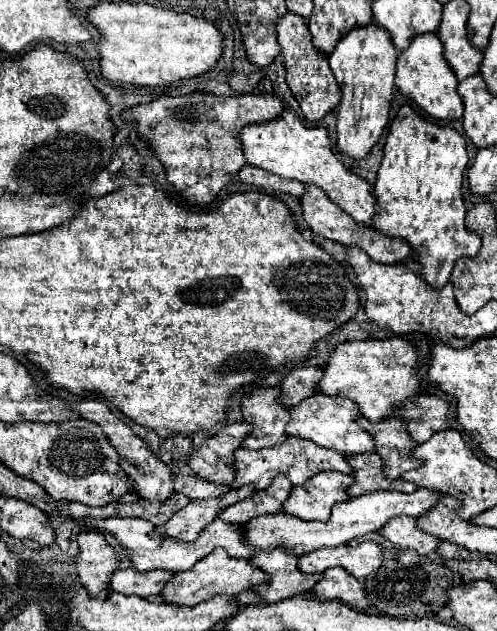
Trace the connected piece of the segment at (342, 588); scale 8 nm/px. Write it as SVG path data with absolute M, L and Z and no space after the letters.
M335 567L323 573L323 583L315 585L313 591L317 599L337 599L351 605L353 609L363 611L371 607L371 599L363 583L365 581L359 581L357 577L347 573L343 567Z

